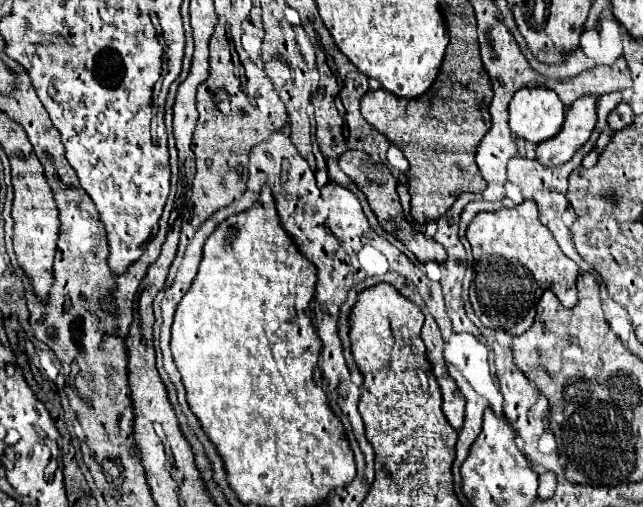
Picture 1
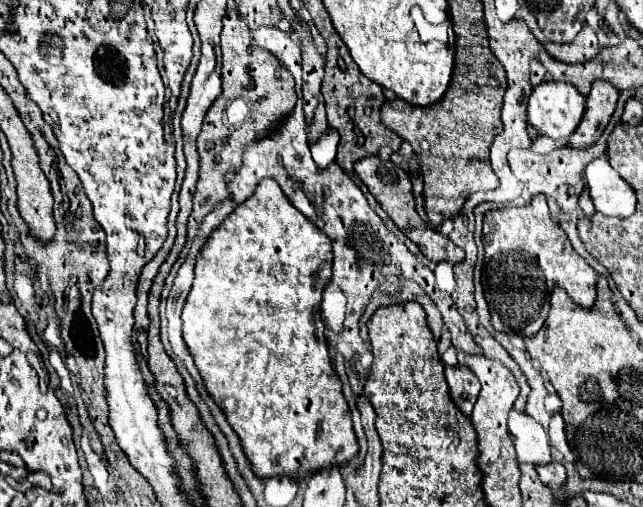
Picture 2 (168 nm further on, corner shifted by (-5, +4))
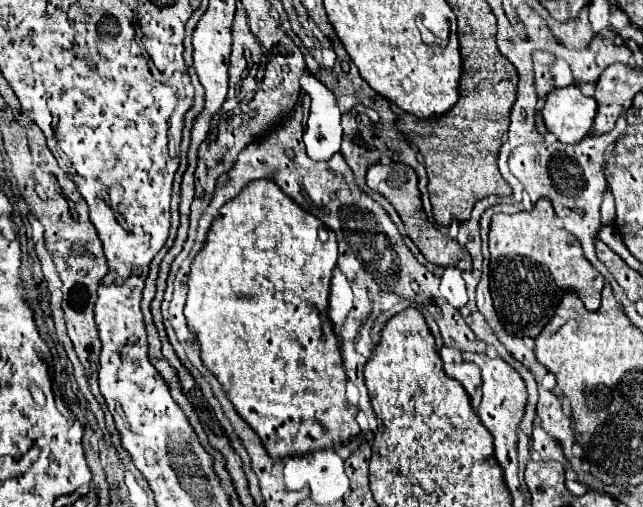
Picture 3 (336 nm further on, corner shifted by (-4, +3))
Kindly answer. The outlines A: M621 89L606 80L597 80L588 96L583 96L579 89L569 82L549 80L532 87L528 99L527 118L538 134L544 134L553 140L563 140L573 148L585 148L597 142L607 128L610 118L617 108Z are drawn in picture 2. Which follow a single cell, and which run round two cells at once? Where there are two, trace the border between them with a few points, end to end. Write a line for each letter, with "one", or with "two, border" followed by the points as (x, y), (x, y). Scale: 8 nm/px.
A: two, border (586, 96), (583, 116), (566, 142)

